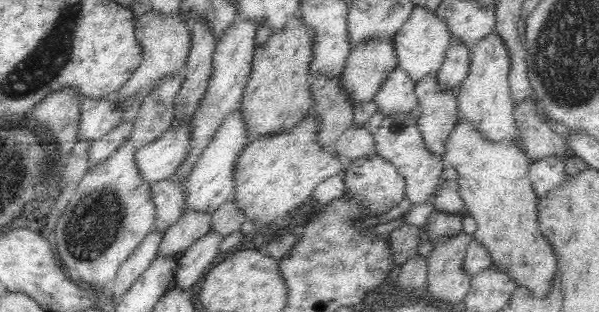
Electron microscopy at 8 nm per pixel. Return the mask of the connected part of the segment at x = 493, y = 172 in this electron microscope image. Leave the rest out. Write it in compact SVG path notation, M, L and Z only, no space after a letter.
M463 117L449 133L443 157L458 173L464 210L477 223L474 239L488 249L493 261L491 266L509 273L515 286L523 285L537 296L543 296L551 286L557 258L540 230L538 202L528 177L531 162L521 143L517 140L491 141Z

